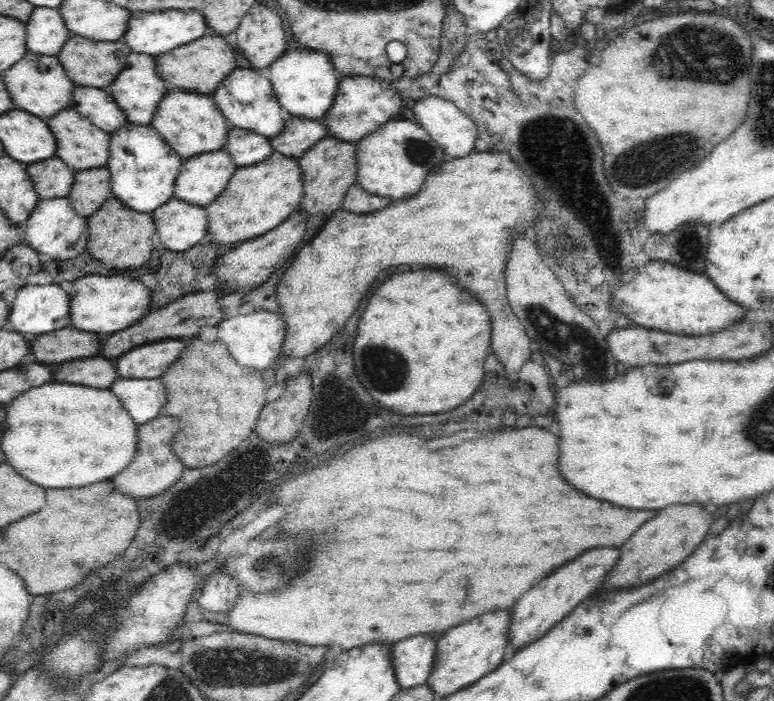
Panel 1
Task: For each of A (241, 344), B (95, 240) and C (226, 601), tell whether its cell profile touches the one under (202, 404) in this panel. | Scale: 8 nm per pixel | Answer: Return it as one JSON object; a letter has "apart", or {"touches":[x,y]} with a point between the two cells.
{"A":{"touches":[238,363]},"B":"apart","C":"apart"}

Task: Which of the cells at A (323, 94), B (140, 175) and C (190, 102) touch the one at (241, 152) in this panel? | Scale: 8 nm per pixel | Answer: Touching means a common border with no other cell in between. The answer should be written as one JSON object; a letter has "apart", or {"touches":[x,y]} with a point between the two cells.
{"A":"apart","B":"apart","C":{"touches":[226,138]}}

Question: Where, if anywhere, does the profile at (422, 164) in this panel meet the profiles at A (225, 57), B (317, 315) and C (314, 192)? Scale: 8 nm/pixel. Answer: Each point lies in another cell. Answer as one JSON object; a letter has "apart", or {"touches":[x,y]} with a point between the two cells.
{"A":"apart","B":{"touches":[422,185]},"C":{"touches":[356,163]}}

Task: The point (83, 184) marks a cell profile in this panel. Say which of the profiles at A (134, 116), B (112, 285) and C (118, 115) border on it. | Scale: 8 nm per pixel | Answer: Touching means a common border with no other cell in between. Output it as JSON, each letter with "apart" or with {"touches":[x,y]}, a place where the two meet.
{"A":"apart","B":"apart","C":"apart"}

